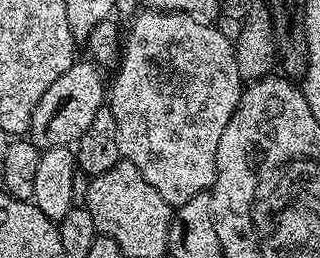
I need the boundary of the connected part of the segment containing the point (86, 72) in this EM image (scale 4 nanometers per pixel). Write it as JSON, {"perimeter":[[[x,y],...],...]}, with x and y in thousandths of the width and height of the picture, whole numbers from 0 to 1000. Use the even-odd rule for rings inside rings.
{"perimeter":[[[234,240],[222,264],[200,271],[150,349],[138,349],[138,380],[113,395],[113,426],[100,426],[100,473],[88,535],[116,574],[213,574],[241,562],[244,543],[275,504],[288,457],[300,457],[300,426],[313,426],[338,388],[338,310],[319,298],[322,267],[291,240]]]}

